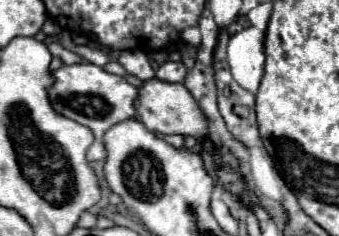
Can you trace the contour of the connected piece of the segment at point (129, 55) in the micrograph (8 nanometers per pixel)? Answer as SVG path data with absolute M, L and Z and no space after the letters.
M125 50L119 54L119 64L139 80L149 80L153 78L153 68L149 64L149 58L143 50Z

